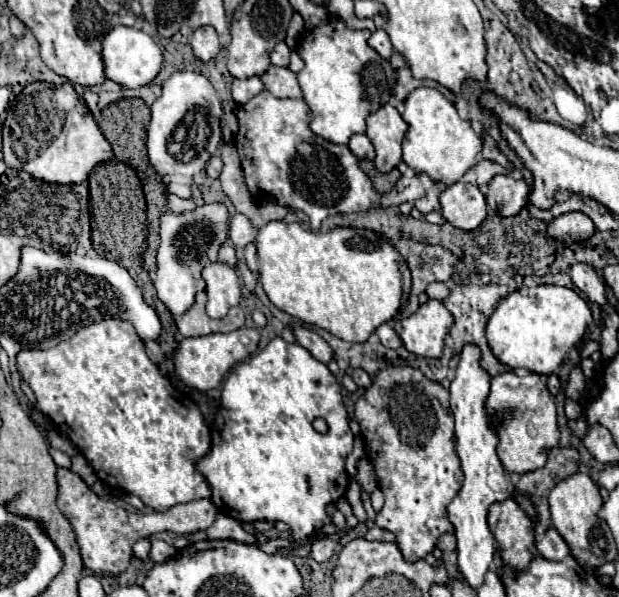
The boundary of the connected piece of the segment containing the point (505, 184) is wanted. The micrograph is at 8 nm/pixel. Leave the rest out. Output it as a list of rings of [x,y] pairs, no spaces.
[[[495,176],[489,186],[487,186],[487,206],[507,218],[507,216],[515,216],[525,204],[527,204],[527,196],[529,196],[529,186],[525,184],[525,180],[515,180],[511,176]]]

